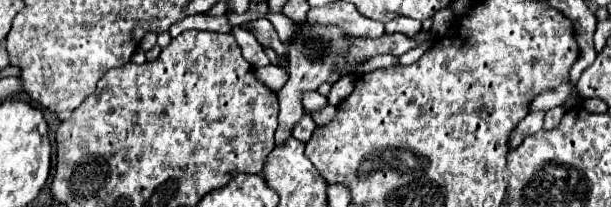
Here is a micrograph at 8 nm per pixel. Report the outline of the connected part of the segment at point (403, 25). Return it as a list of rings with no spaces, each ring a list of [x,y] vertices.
[[[401,17],[401,19],[393,19],[393,21],[385,23],[385,33],[399,31],[399,33],[403,33],[403,35],[413,37],[419,29],[421,29],[421,21],[413,21],[413,19],[409,19],[409,17]]]

